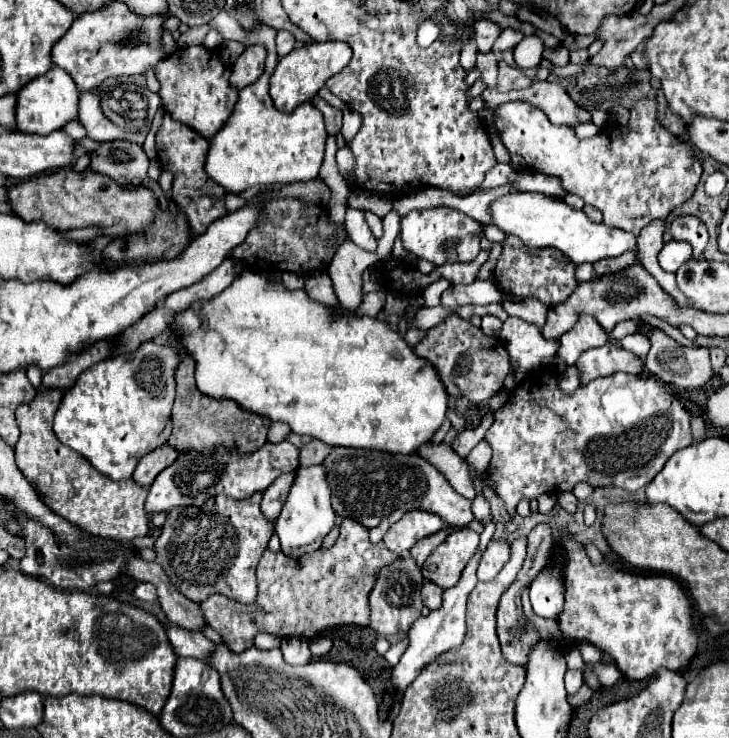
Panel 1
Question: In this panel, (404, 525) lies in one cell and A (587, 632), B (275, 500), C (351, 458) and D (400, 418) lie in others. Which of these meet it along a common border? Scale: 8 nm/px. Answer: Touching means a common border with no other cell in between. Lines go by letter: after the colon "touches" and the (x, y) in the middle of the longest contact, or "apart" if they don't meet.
A: apart
B: apart
C: touches (429, 512)
D: apart

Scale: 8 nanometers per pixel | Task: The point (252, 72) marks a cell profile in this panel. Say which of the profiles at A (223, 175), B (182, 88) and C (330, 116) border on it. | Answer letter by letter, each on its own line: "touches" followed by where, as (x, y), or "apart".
A: touches (251, 82)
B: touches (229, 79)
C: apart

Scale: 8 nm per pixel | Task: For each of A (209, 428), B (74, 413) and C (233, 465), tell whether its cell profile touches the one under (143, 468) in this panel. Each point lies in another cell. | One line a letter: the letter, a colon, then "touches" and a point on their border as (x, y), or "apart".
A: touches (173, 447)
B: touches (145, 455)
C: touches (162, 470)

